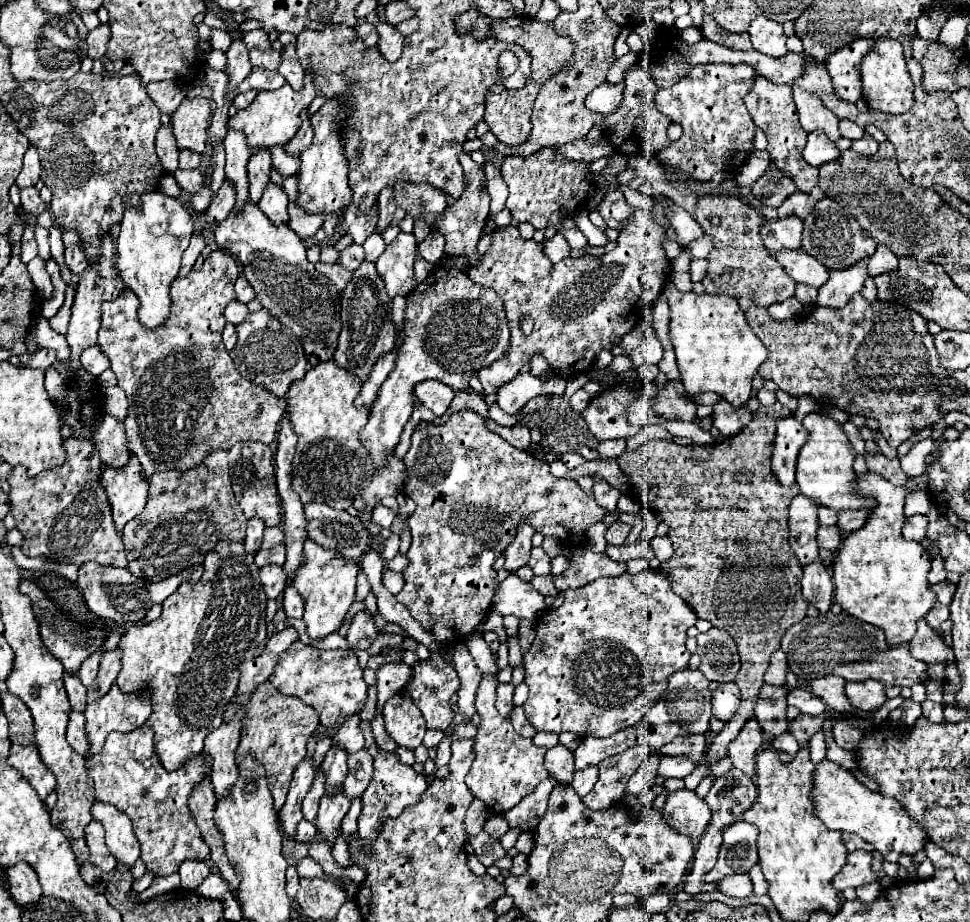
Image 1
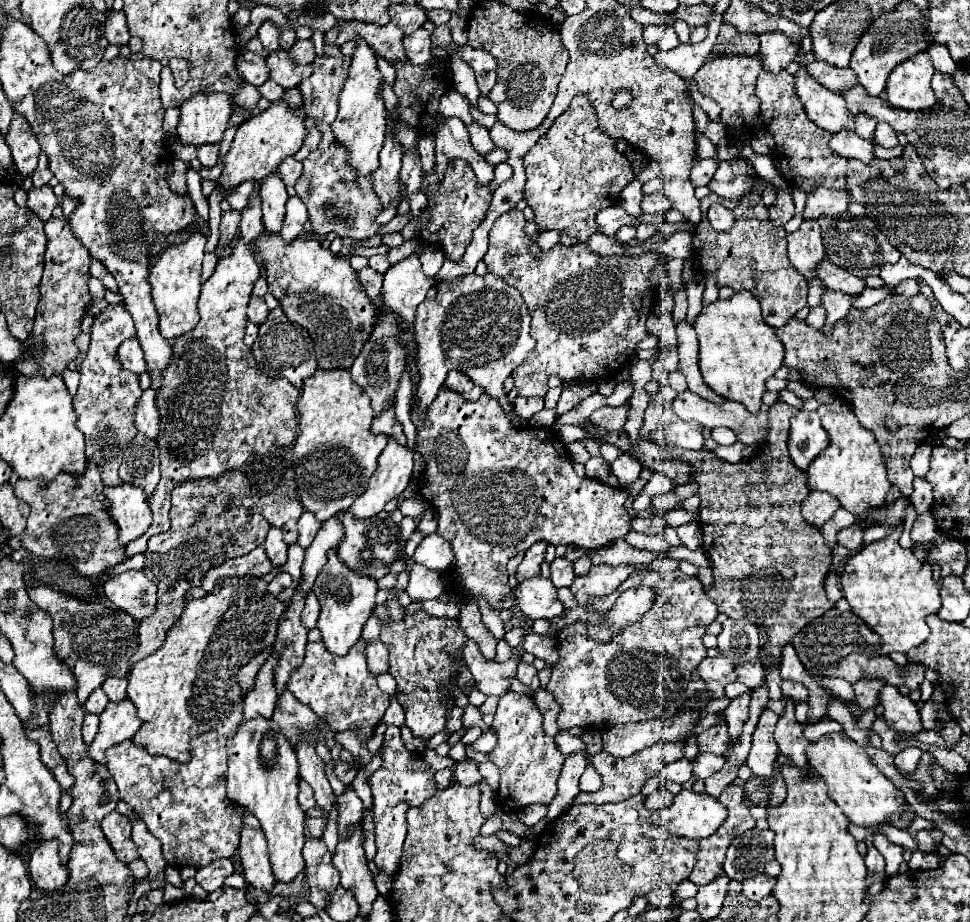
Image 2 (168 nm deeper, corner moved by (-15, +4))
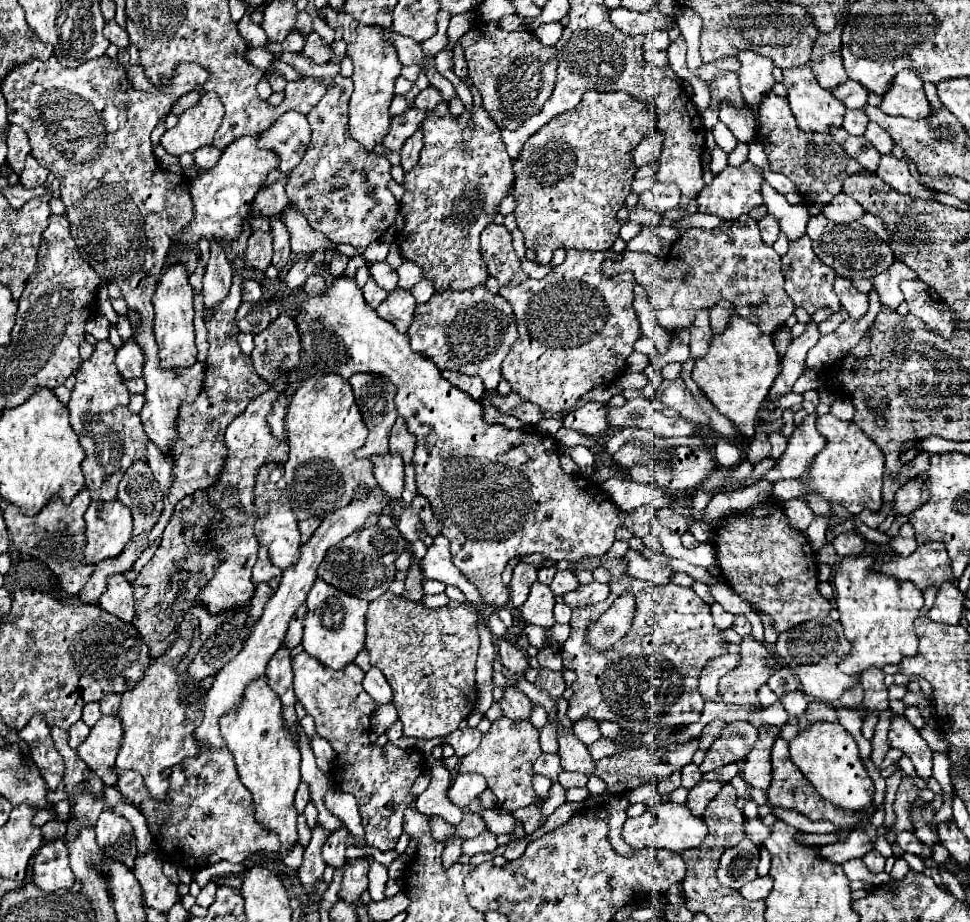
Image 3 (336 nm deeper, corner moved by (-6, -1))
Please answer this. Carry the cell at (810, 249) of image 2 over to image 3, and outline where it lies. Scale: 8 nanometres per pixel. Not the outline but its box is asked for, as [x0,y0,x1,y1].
[782,235,840,315]

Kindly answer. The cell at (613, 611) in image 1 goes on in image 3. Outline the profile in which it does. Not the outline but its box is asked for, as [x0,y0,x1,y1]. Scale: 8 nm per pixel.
[562,557,728,733]

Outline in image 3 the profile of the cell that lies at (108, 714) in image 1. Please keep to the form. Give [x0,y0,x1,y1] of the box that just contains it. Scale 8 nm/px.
[76,715,122,787]

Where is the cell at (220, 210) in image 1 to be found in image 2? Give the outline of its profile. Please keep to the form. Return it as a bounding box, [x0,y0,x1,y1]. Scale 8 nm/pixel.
[217,210,241,248]

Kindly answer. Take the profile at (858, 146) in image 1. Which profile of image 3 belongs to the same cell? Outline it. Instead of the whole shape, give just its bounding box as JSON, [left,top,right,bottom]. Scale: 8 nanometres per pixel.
[864,121,894,155]

